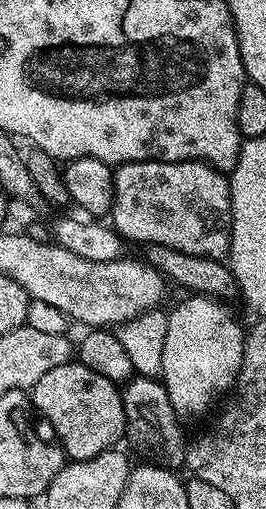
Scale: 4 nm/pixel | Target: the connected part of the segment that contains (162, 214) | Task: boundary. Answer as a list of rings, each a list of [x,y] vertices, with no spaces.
[[[136,160],[122,164],[113,174],[111,227],[125,242],[134,240],[140,246],[162,244],[188,256],[221,260],[228,257],[233,229],[229,177],[199,160]]]

